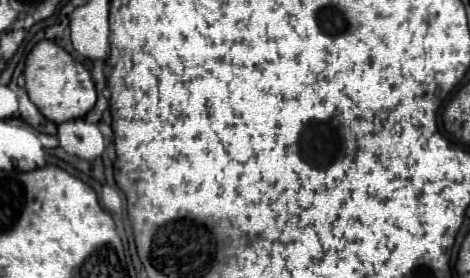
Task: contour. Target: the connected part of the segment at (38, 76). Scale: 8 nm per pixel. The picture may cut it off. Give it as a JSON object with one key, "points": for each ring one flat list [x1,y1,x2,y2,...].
{"points":[[40,40,30,50,24,64,24,78,26,78,28,98,54,124,62,124,74,118,84,118,86,112,92,110,96,104,96,90,90,72,52,40]]}

